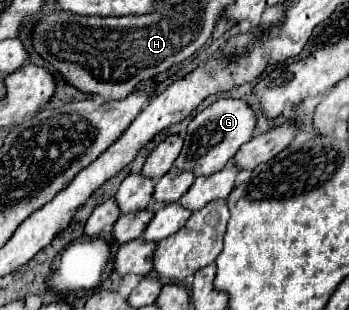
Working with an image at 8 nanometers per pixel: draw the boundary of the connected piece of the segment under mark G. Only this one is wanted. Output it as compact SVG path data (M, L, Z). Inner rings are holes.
M219 99L207 109L199 111L195 119L189 123L185 145L175 161L175 167L181 171L191 171L197 177L217 173L233 159L239 147L253 137L253 129L255 129L255 115L245 101Z

